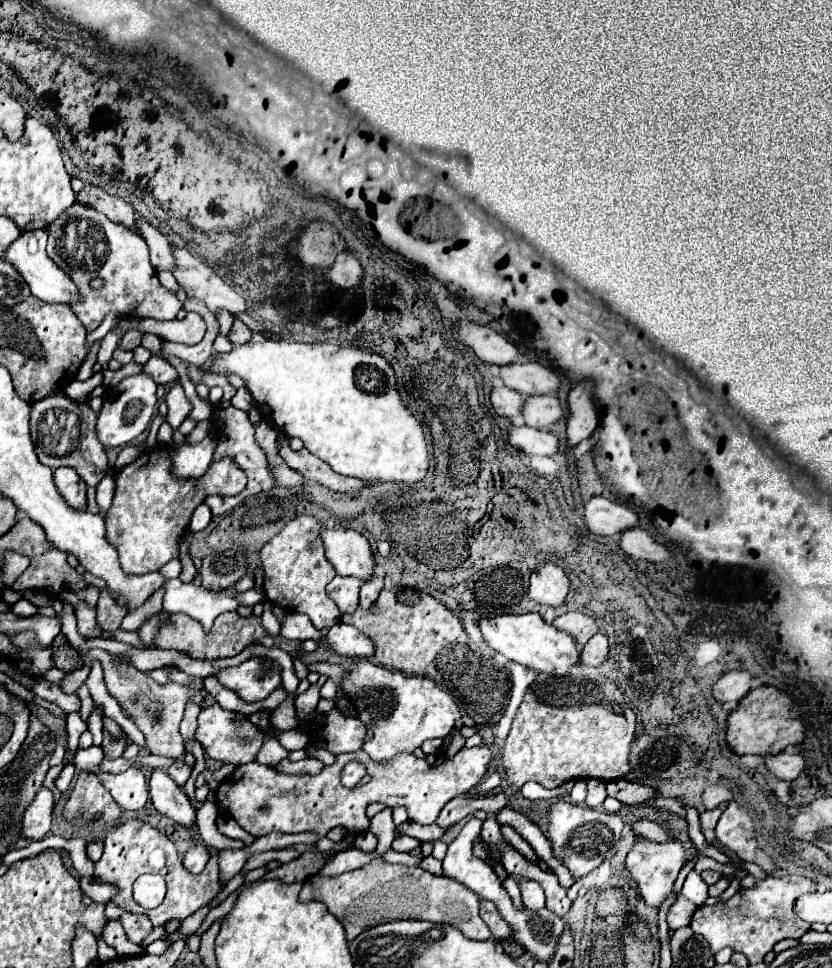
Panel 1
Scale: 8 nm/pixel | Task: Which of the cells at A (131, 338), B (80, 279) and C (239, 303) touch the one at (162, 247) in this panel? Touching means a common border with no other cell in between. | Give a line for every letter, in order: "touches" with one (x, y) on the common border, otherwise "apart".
A: apart
B: touches (148, 251)
C: touches (172, 258)

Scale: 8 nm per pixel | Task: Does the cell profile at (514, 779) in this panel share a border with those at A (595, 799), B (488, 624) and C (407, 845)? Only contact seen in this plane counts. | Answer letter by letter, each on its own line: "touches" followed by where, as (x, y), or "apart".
A: touches (595, 778)
B: touches (554, 673)
C: apart

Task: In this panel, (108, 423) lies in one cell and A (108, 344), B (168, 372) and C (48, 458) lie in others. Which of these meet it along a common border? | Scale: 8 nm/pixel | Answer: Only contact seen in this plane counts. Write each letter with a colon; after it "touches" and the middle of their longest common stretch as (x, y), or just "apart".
A: apart
B: touches (150, 376)
C: touches (96, 435)

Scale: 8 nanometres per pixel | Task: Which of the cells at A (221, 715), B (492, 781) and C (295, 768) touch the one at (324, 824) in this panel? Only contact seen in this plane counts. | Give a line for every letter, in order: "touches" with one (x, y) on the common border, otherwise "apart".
A: touches (245, 763)
B: touches (477, 784)
C: touches (299, 773)

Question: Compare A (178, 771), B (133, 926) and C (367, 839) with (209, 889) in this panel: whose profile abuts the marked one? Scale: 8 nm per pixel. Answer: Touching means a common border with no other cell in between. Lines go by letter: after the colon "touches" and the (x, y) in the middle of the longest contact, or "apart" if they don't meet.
A: apart
B: touches (143, 915)
C: apart

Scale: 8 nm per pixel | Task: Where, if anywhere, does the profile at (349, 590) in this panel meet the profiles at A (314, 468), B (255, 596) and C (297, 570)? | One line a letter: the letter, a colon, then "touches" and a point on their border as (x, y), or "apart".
A: apart
B: apart
C: touches (331, 598)

